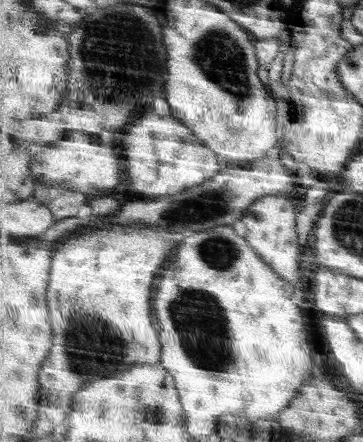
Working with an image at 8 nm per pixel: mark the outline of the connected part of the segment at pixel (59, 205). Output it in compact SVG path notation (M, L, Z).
M37 181L35 197L51 208L57 219L84 215L87 193L60 185L47 185Z

